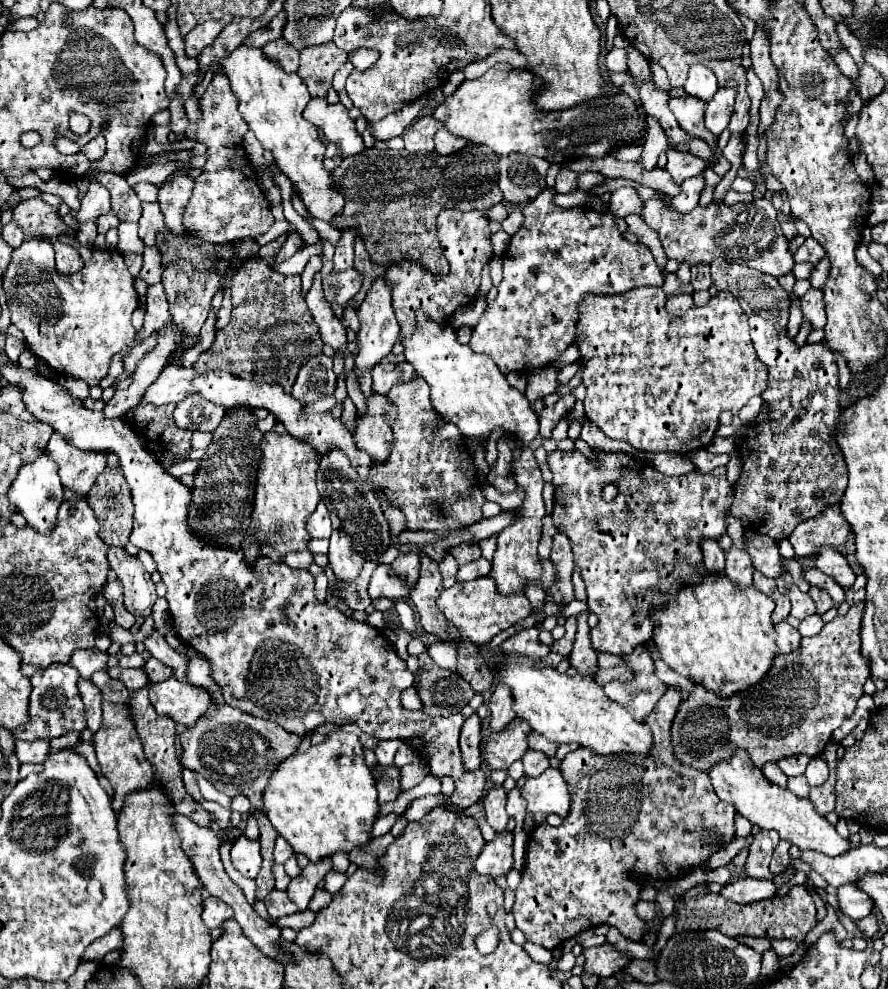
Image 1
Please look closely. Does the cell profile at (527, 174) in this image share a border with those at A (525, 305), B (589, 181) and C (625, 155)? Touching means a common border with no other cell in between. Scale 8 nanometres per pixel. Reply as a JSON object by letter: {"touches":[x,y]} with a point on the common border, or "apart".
{"A":{"touches":[533,198]},"B":"apart","C":"apart"}

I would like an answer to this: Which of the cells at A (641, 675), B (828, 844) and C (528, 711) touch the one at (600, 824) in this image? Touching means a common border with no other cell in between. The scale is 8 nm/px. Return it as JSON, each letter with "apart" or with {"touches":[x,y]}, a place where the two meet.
{"A":{"touches":[656,704]},"B":{"touches":[718,795]},"C":{"touches":[625,753]}}

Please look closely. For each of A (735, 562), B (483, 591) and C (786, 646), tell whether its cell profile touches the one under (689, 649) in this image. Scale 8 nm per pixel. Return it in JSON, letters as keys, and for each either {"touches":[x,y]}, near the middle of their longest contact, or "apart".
{"A":{"touches":[736,585]},"B":"apart","C":{"touches":[775,638]}}

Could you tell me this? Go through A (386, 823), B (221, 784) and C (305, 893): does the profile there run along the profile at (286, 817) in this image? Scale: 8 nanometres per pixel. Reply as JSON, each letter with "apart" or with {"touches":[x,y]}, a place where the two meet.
{"A":{"touches":[372,828]},"B":{"touches":[270,777]},"C":{"touches":[319,861]}}

